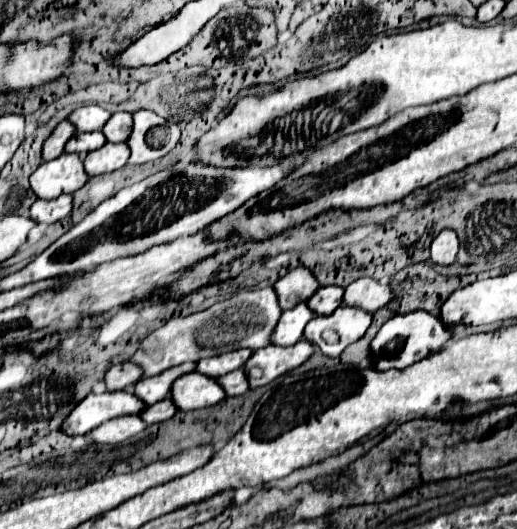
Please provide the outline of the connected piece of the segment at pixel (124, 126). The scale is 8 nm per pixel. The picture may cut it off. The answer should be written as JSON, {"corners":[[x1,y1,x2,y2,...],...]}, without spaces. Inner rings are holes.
{"corners":[[114,113,108,119,102,133,106,135,106,141,110,141,110,143,128,141,128,137,132,133,132,115,130,113]]}

